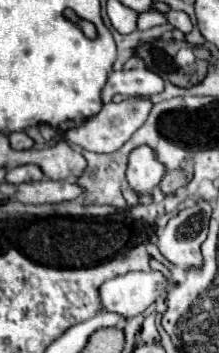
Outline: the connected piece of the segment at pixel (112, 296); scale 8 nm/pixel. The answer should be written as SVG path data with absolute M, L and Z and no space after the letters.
M155 270L129 272L123 276L111 278L103 282L99 288L101 308L129 320L141 314L149 304L157 300L159 296L157 284L163 280L165 280L163 274Z

